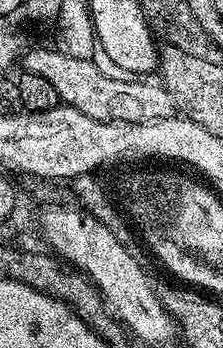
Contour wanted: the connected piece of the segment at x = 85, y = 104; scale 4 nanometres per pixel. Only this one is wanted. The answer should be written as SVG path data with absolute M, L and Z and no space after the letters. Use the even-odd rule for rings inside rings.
M55 46L30 48L28 47L22 53L22 71L29 74L41 74L41 78L46 78L57 89L60 101L66 107L81 110L81 114L89 114L89 118L120 120L123 124L140 124L176 115L177 109L173 98L162 83L146 84L143 81L146 79L143 78L121 82L120 79L109 78L108 75L101 74L92 59L73 58L72 55L59 51Z

